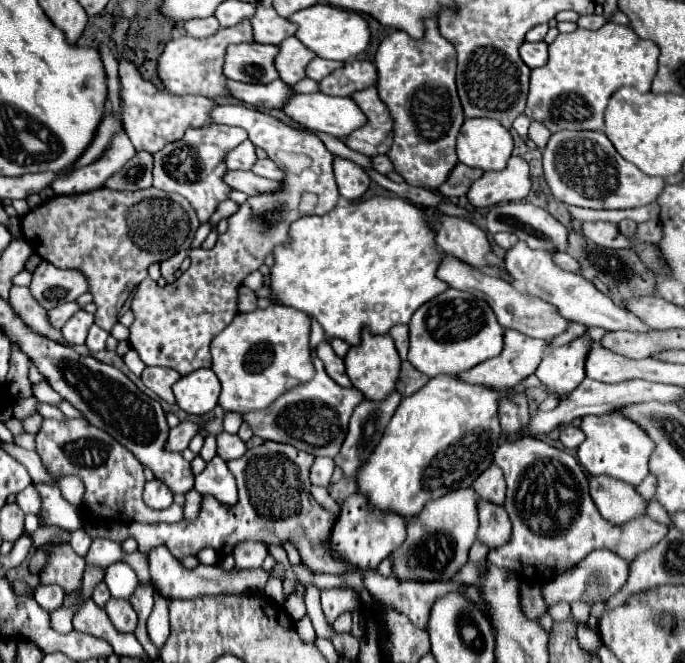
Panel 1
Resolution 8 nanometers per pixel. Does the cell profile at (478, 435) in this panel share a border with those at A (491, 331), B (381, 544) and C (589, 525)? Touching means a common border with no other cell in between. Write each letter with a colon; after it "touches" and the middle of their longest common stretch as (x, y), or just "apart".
A: touches (444, 373)
B: touches (378, 507)
C: touches (495, 451)

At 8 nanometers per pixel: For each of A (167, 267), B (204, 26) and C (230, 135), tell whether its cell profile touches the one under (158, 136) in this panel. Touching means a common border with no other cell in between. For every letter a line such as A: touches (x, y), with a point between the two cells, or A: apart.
A: apart
B: apart
C: touches (182, 136)

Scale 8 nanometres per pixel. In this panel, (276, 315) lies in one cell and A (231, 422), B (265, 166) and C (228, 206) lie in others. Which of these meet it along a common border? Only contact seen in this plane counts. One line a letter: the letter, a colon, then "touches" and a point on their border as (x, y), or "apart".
A: touches (234, 411)
B: apart
C: apart

